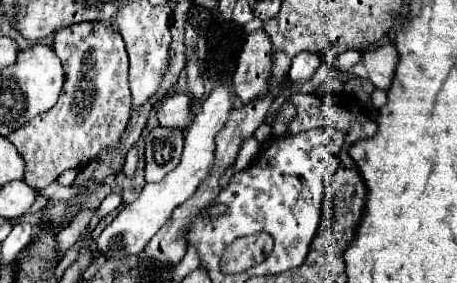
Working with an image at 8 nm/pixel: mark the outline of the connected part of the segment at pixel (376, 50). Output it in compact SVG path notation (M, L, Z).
M381 44L373 46L365 52L361 52L361 60L345 70L345 76L359 76L367 78L375 84L379 90L387 90L389 82L393 80L393 70L397 66L397 52L393 44Z

